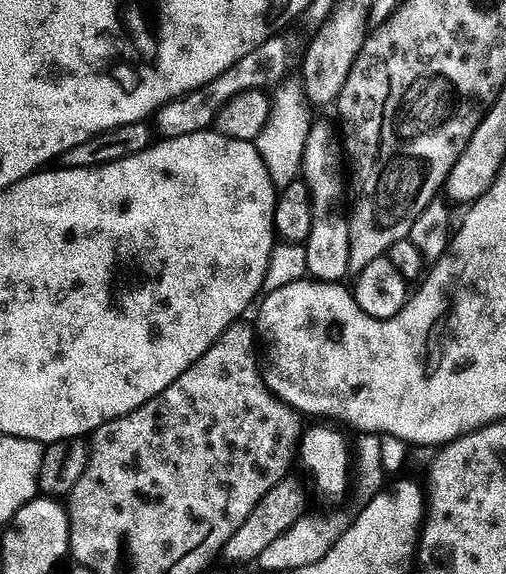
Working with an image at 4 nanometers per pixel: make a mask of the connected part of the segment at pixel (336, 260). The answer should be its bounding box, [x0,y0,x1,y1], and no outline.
[302,119,349,282]

